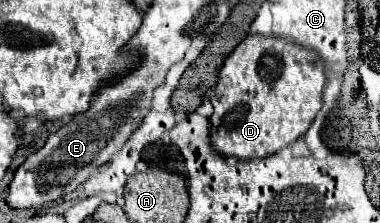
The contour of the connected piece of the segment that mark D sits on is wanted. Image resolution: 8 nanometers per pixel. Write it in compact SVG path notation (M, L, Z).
M254 34L244 38L234 52L224 60L224 66L220 70L220 78L216 84L216 96L212 100L214 114L210 118L210 140L214 148L226 156L226 158L238 158L238 160L252 160L252 158L264 158L274 152L278 152L284 146L290 146L300 136L306 134L310 124L314 122L316 114L322 108L322 88L324 88L326 76L324 66L316 52L310 52L310 48L302 48L290 40L282 38L270 38L262 34Z

